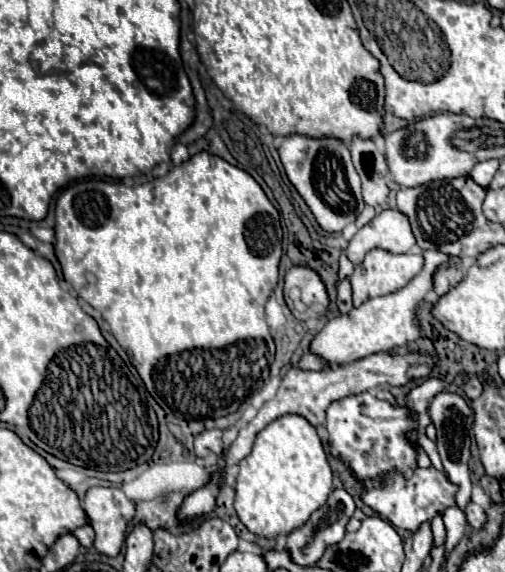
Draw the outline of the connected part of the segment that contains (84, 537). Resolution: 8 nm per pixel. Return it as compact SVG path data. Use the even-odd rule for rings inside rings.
M85 523L83 527L77 527L77 529L73 531L73 535L79 539L79 543L81 543L83 547L87 547L87 549L93 547L93 537L95 537L95 533L93 533L93 527L91 527L89 523Z

